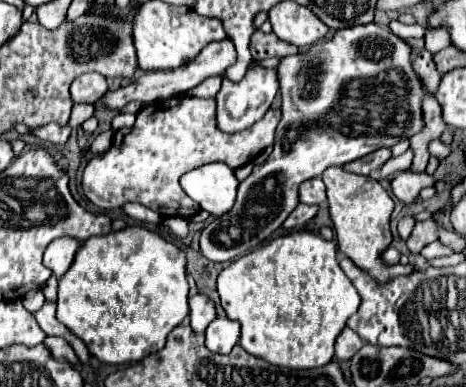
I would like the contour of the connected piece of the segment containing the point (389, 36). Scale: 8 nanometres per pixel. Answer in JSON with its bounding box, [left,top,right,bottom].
[200,24,424,264]

